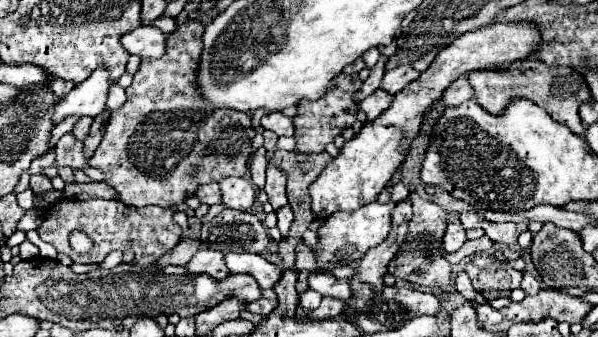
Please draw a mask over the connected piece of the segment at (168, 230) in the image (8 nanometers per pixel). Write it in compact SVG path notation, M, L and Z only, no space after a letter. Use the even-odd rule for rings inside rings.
M63 199L55 203L41 225L37 227L37 233L43 241L51 243L59 253L67 253L75 263L91 263L91 255L79 255L71 251L67 237L71 231L83 231L91 235L95 241L95 263L101 263L111 251L119 249L133 249L135 251L135 263L139 265L151 265L157 263L165 253L169 253L179 241L181 241L181 227L173 221L173 211L165 207L129 207L123 205L117 199L89 199L89 201L71 201Z

